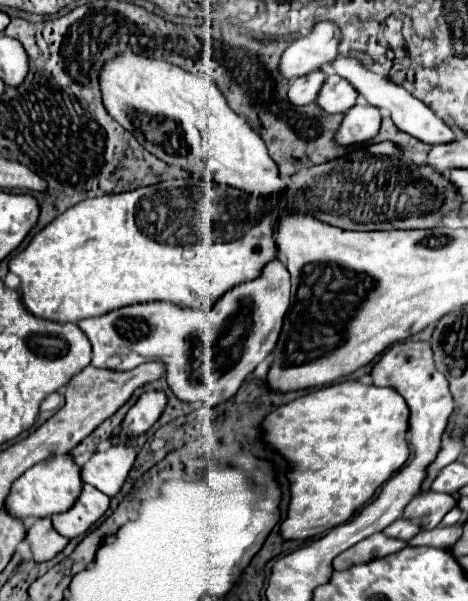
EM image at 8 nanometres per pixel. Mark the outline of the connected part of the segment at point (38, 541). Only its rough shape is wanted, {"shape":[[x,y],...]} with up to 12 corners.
{"shape":[[51,518],[29,526],[27,538],[37,562],[59,554],[69,538],[61,536]]}

